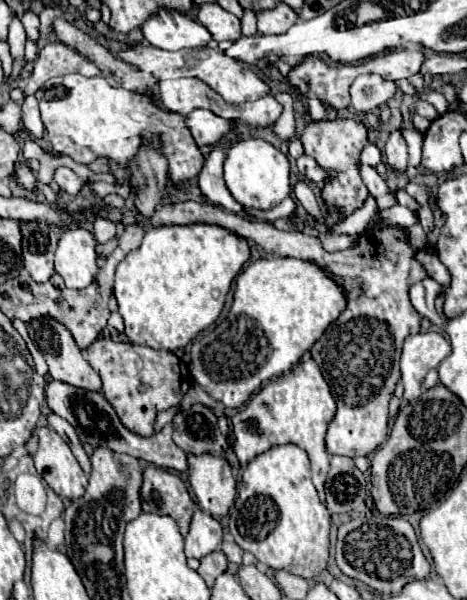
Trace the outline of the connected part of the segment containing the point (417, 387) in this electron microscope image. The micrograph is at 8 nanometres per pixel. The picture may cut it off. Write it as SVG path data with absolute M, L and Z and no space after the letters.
M418 333L404 341L400 357L400 373L404 385L404 399L414 401L422 393L424 377L430 369L438 367L444 357L448 357L450 343L440 333Z

